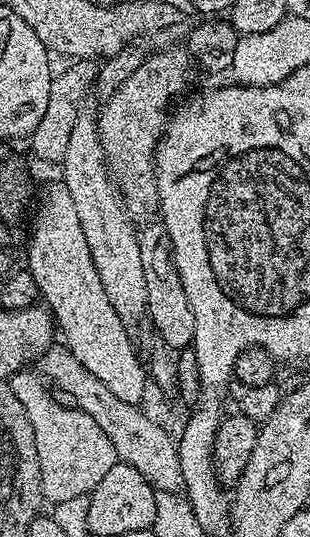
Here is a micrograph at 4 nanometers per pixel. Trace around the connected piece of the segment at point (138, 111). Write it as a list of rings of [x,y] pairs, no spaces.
[[[161,47],[153,56],[151,53],[144,59],[142,66],[138,66],[138,70],[134,70],[134,74],[130,74],[130,78],[126,78],[126,82],[103,101],[104,109],[98,112],[104,158],[124,198],[124,207],[133,218],[144,216],[148,211],[152,214],[160,211],[156,146],[168,127],[172,96],[183,97],[189,91],[192,72],[194,61],[187,47]]]

